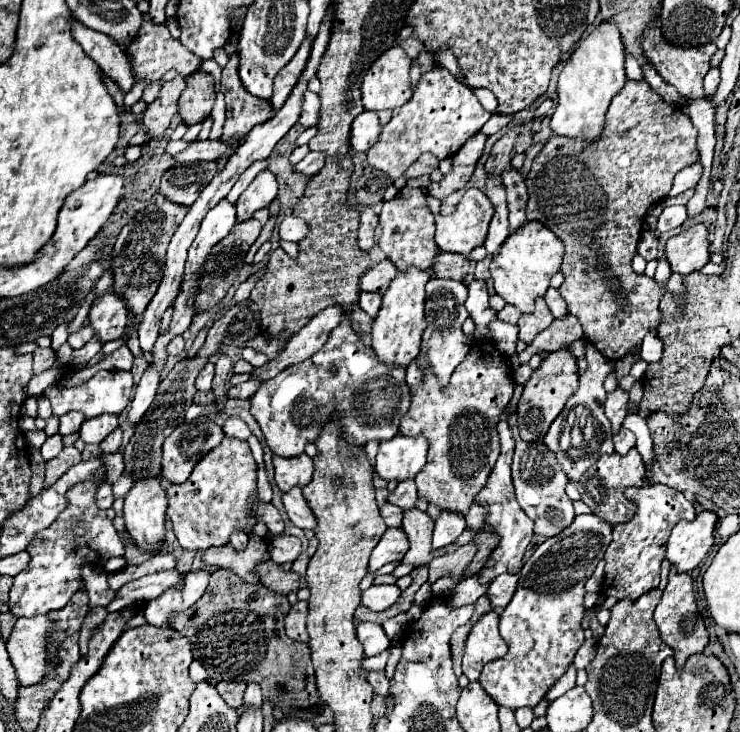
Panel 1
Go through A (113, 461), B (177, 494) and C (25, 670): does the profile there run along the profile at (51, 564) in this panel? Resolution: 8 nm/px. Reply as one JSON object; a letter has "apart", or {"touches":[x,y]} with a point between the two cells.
{"A":{"touches":[107,473]},"B":"apart","C":{"touches":[32,616]}}

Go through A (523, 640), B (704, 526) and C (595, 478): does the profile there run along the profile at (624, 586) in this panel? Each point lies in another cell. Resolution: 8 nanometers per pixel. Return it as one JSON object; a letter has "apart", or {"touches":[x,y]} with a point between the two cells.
{"A":{"touches":[609,544]},"B":{"touches":[672,529]},"C":{"touches":[629,501]}}

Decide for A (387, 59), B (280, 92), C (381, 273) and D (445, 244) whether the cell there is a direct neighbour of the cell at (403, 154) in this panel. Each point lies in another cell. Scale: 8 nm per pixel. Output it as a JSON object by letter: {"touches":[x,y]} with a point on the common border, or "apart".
{"A":{"touches":[407,102]},"B":"apart","C":"apart","D":"apart"}

